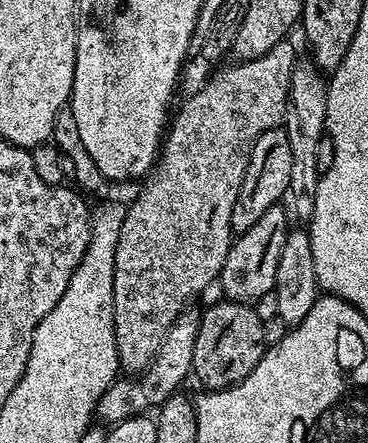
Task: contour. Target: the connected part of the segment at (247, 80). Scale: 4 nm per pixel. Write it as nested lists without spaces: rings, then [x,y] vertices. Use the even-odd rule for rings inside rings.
[[[291,40],[279,41],[266,55],[258,59],[249,61],[236,61],[228,65],[225,69],[220,69],[180,110],[175,110],[174,116],[170,121],[170,128],[162,141],[160,156],[156,158],[156,164],[150,176],[143,182],[140,194],[133,199],[132,205],[127,206],[128,214],[126,219],[122,219],[122,231],[118,231],[118,243],[116,244],[116,254],[114,255],[114,303],[112,304],[112,314],[114,315],[114,339],[116,340],[116,350],[120,360],[120,368],[125,374],[139,375],[147,369],[148,365],[158,355],[166,335],[170,331],[180,314],[193,304],[192,300],[207,287],[208,284],[215,282],[220,276],[222,267],[226,263],[226,255],[230,251],[234,240],[232,224],[230,223],[230,211],[234,211],[237,205],[238,191],[242,187],[242,179],[246,175],[248,166],[248,156],[262,131],[279,129],[283,126],[290,113],[288,104],[288,84],[292,78],[292,72],[296,70],[298,58],[296,49],[291,45]]]

